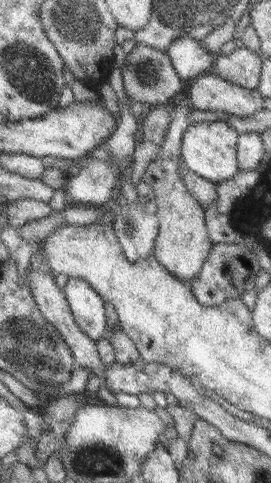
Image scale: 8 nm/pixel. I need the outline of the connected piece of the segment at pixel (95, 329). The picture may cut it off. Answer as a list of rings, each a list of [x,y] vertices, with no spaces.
[[[69,278],[64,287],[78,325],[96,341],[107,336],[106,301],[90,282]]]

